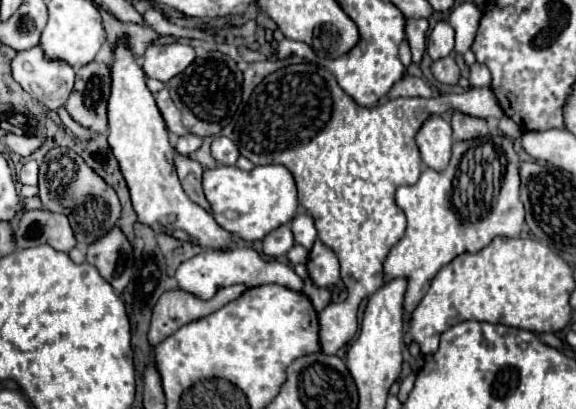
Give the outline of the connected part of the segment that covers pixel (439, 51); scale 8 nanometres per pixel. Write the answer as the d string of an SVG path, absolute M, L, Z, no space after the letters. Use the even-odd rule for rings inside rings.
M439 22L427 40L427 54L433 60L441 60L449 56L455 48L455 30L447 22Z

